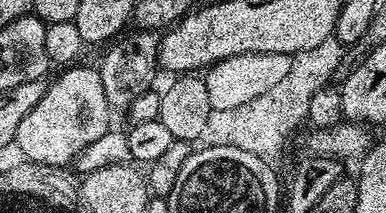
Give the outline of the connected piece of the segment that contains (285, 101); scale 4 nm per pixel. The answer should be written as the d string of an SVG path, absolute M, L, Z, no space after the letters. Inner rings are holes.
M334 35L307 51L293 54L290 70L269 91L234 109L212 109L204 130L189 142L192 152L210 150L211 147L235 147L240 151L258 155L269 163L275 162L274 159L280 155L282 137L307 120L310 99L318 90L325 88L331 82L330 79L335 78L345 57L345 46Z

